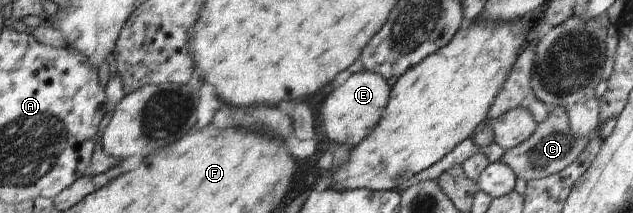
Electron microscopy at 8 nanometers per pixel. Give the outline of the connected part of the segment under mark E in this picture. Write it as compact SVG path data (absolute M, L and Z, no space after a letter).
M366 70L353 73L347 81L335 87L320 107L320 125L333 144L355 148L378 124L390 98L391 88L381 75Z

